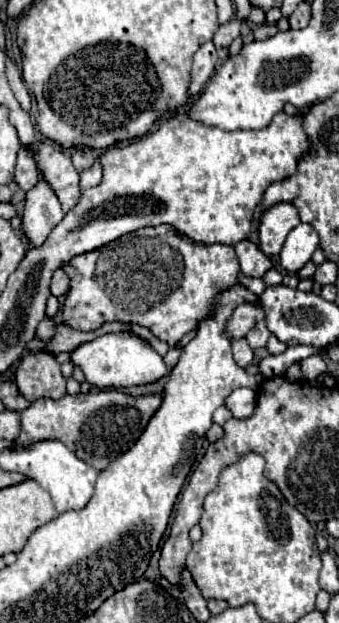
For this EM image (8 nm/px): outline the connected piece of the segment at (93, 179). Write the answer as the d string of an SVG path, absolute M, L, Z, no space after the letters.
M97 157L95 163L85 173L81 173L81 189L89 189L89 187L99 185L101 177L103 177L103 167L101 167L101 161Z

